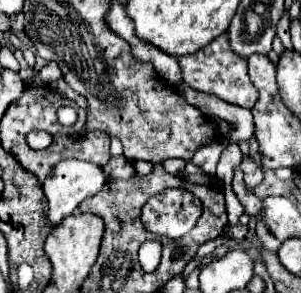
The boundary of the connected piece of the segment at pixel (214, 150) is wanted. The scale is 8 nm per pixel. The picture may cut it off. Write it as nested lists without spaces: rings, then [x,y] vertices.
[[[221,137],[221,139],[217,139],[217,141],[213,141],[213,143],[197,149],[197,153],[195,153],[195,157],[193,157],[193,163],[195,163],[205,175],[211,175],[211,177],[213,177],[213,175],[215,175],[215,165],[217,165],[217,161],[219,161],[219,155],[221,155],[221,151],[223,151],[227,145],[229,145],[229,141],[227,141],[225,137]]]

